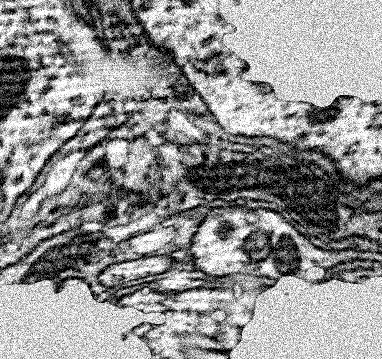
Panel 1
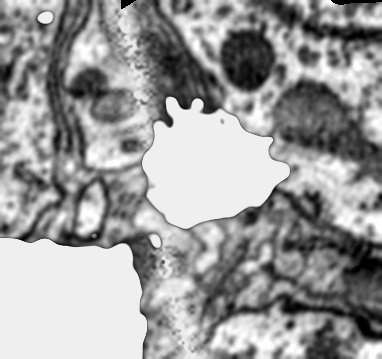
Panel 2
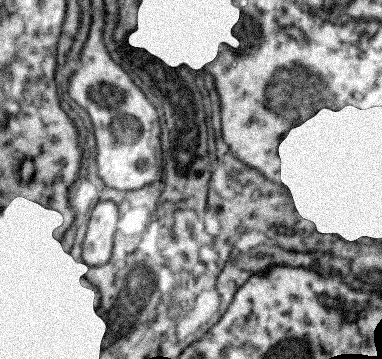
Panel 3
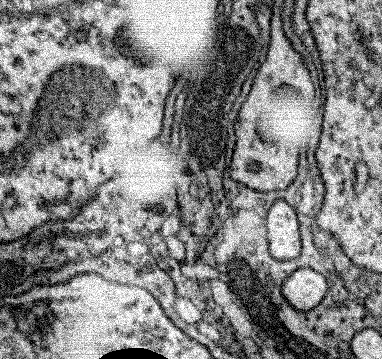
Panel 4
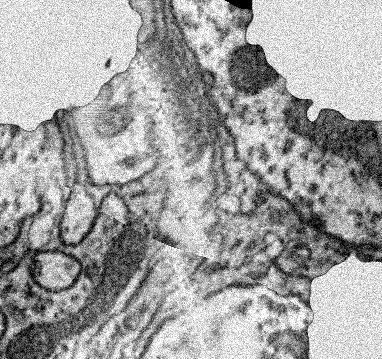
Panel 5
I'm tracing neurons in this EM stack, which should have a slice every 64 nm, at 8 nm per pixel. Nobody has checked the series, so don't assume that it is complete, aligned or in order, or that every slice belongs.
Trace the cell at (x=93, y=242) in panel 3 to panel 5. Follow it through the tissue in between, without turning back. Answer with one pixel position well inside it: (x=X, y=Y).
(x=79, y=217)

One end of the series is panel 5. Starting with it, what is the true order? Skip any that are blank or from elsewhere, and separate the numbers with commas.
5, 2, 4, 3, 1

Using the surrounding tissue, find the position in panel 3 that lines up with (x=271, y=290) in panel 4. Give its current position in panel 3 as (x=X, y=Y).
(x=110, y=293)

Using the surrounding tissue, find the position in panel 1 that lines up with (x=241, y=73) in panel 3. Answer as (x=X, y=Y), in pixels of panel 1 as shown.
(x=283, y=117)

